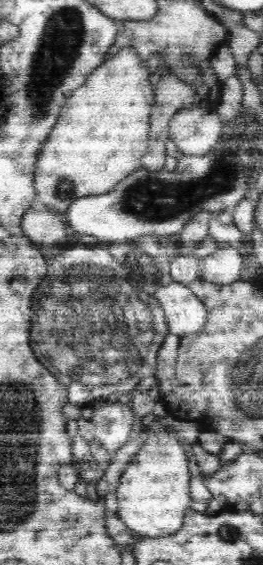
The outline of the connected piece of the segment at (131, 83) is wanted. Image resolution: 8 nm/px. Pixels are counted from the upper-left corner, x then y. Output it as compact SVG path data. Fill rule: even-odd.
M132 47L120 49L111 59L101 63L85 79L85 83L66 99L51 135L42 143L37 156L34 186L38 205L64 213L76 199L107 193L127 175L142 168L142 159L150 144L147 139L155 92L154 84L149 80L151 74L145 66L146 61L143 63L140 59Z

